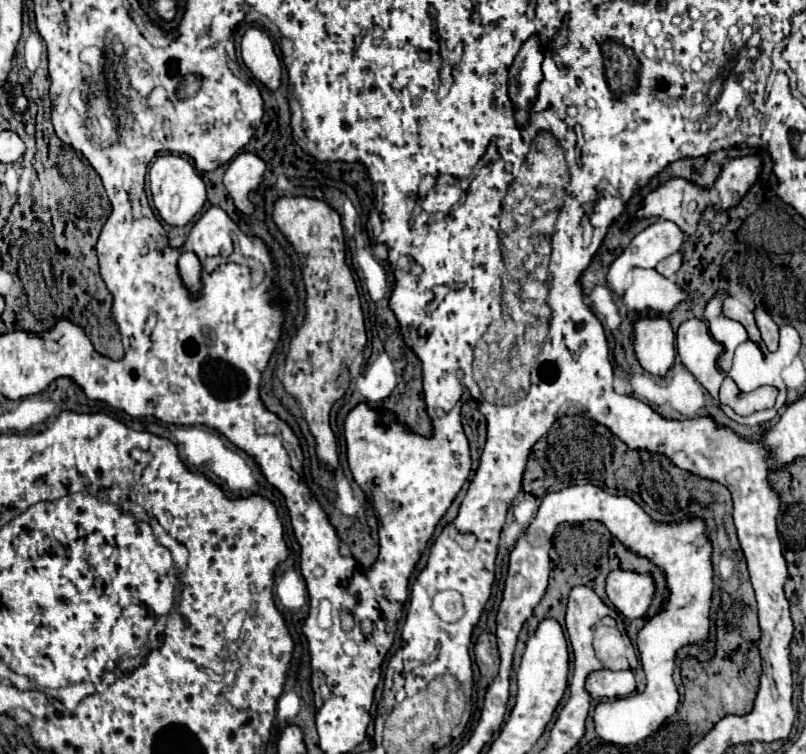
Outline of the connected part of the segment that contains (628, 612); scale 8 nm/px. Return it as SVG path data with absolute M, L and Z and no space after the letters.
M614 571L606 579L610 603L628 619L642 617L652 601L654 583L650 577L630 571Z

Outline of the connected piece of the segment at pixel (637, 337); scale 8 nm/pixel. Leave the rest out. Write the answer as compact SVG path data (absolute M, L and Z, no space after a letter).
M646 315L634 321L634 351L648 373L666 377L676 359L676 335L666 317Z

